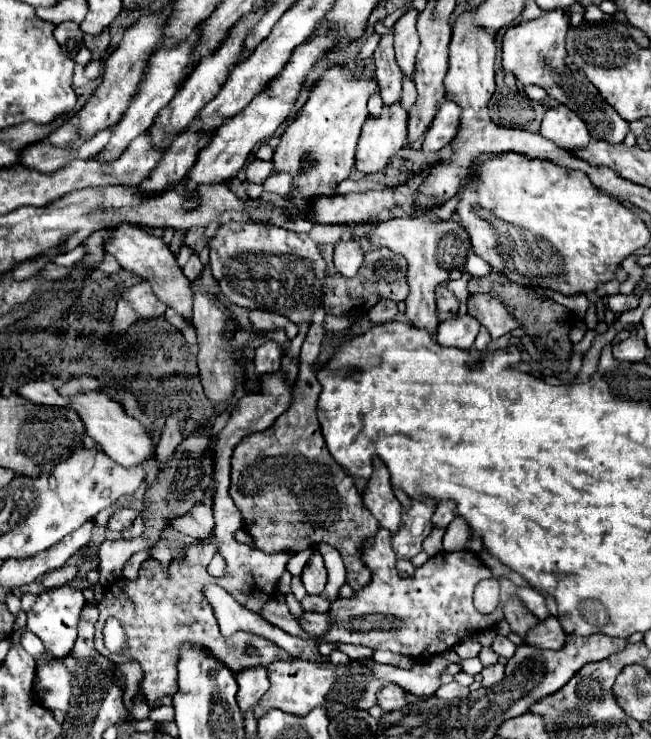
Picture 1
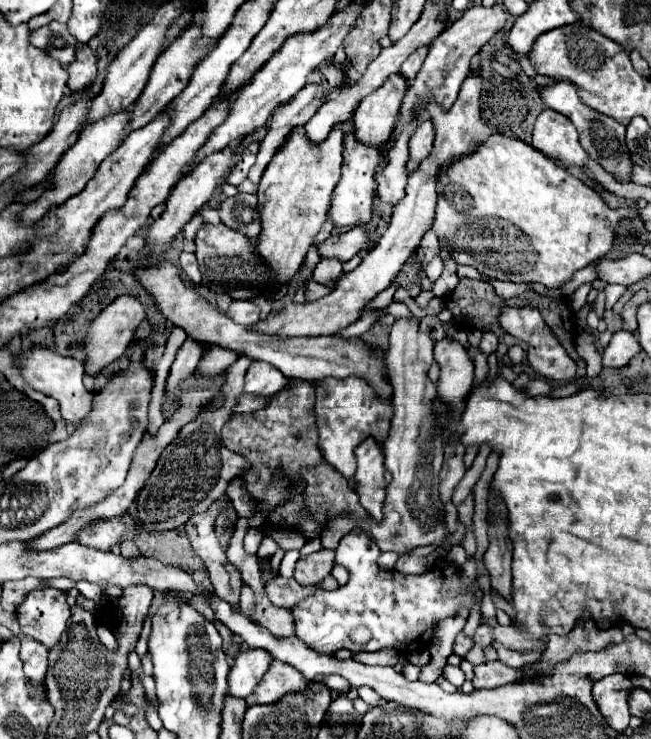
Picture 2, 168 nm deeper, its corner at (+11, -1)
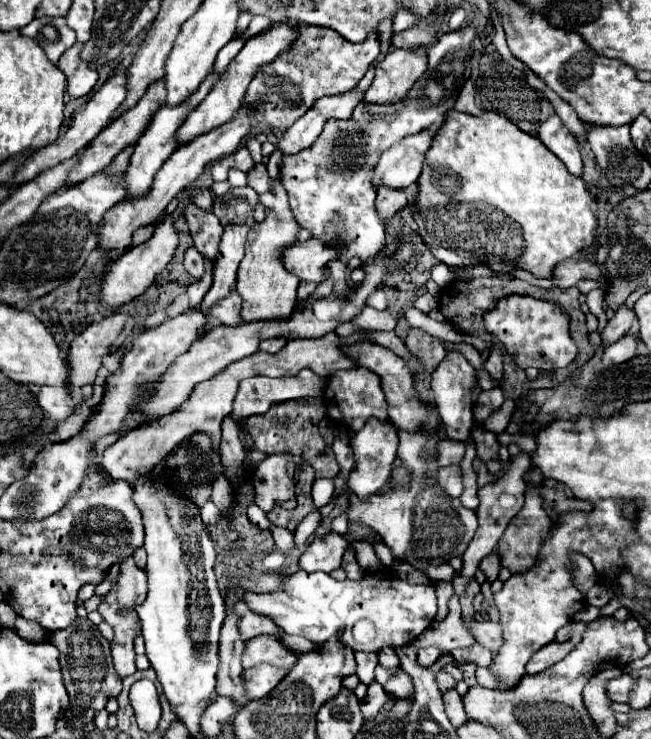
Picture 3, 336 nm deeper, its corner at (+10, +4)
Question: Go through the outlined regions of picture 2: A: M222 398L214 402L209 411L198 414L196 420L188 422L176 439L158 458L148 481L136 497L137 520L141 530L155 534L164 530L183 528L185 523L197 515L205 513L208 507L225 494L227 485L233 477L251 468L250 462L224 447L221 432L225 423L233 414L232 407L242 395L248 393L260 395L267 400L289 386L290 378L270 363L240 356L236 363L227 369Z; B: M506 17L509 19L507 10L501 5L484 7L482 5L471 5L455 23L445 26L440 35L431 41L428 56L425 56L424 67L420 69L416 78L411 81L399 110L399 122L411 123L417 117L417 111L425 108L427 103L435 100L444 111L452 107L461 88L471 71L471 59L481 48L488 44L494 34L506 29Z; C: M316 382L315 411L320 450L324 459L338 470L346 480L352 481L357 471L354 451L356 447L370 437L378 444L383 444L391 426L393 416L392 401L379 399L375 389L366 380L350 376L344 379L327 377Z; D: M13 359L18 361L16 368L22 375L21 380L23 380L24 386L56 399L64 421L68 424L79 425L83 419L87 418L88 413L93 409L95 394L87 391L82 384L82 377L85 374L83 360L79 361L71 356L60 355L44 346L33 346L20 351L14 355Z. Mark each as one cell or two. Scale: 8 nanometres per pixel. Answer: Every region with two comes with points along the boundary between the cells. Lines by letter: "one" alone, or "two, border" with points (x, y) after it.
A: two, border (254, 360), (245, 372), (243, 392)
B: one
C: one
D: one

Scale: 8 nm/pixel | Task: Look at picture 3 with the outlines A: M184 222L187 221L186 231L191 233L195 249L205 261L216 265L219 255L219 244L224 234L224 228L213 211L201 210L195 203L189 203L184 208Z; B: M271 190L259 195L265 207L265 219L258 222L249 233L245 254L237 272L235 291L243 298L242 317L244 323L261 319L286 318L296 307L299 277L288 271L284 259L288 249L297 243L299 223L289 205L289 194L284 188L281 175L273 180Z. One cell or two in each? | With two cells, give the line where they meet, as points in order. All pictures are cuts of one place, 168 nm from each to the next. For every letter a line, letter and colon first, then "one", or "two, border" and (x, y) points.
A: one
B: one

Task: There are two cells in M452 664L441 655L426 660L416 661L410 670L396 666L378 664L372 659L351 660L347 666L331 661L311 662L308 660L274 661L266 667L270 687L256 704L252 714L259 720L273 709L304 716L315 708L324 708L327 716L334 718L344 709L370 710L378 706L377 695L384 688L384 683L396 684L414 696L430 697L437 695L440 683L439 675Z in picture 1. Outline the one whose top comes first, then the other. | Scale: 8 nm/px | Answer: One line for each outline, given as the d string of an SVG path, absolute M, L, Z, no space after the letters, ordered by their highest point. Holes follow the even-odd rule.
M441 655L416 661L416 664L410 670L387 664L378 664L372 659L363 660L363 663L372 669L372 673L380 681L401 686L403 690L419 697L437 695L437 691L442 685L439 675L452 664Z
M308 660L274 661L266 667L270 687L256 704L252 714L259 720L273 709L304 716L315 708L324 708L327 716L334 718L344 709L370 710L378 706L377 695L384 682L375 677L372 669L363 660L351 660L347 666L331 661L311 662Z

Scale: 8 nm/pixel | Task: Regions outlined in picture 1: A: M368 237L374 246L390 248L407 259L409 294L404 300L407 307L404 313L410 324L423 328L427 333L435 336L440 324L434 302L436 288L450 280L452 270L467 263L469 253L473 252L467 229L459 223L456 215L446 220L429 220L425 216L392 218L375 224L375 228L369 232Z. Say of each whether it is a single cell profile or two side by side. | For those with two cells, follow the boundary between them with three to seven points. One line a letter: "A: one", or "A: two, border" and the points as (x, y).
A: one

